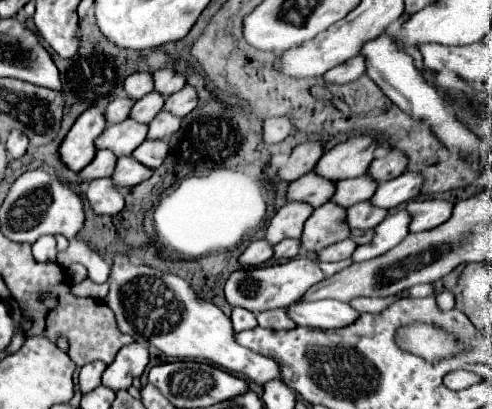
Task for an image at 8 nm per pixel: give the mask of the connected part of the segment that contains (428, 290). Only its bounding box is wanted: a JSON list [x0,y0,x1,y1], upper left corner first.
[408,284,436,298]

